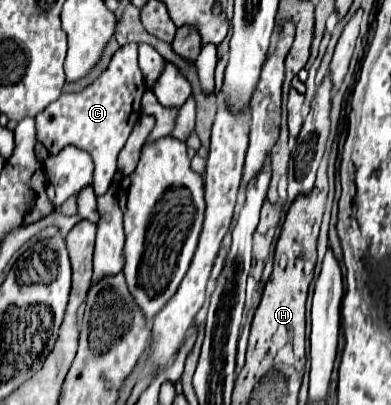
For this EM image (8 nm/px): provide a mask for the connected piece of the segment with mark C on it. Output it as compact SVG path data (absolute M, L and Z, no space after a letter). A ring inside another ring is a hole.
M127 43L115 51L109 67L85 89L77 93L61 93L57 101L47 105L37 117L37 139L49 153L57 153L65 145L75 145L93 157L93 189L95 195L103 195L117 169L117 155L123 149L135 121L139 121L141 95L147 89L145 77L137 65L137 45Z

